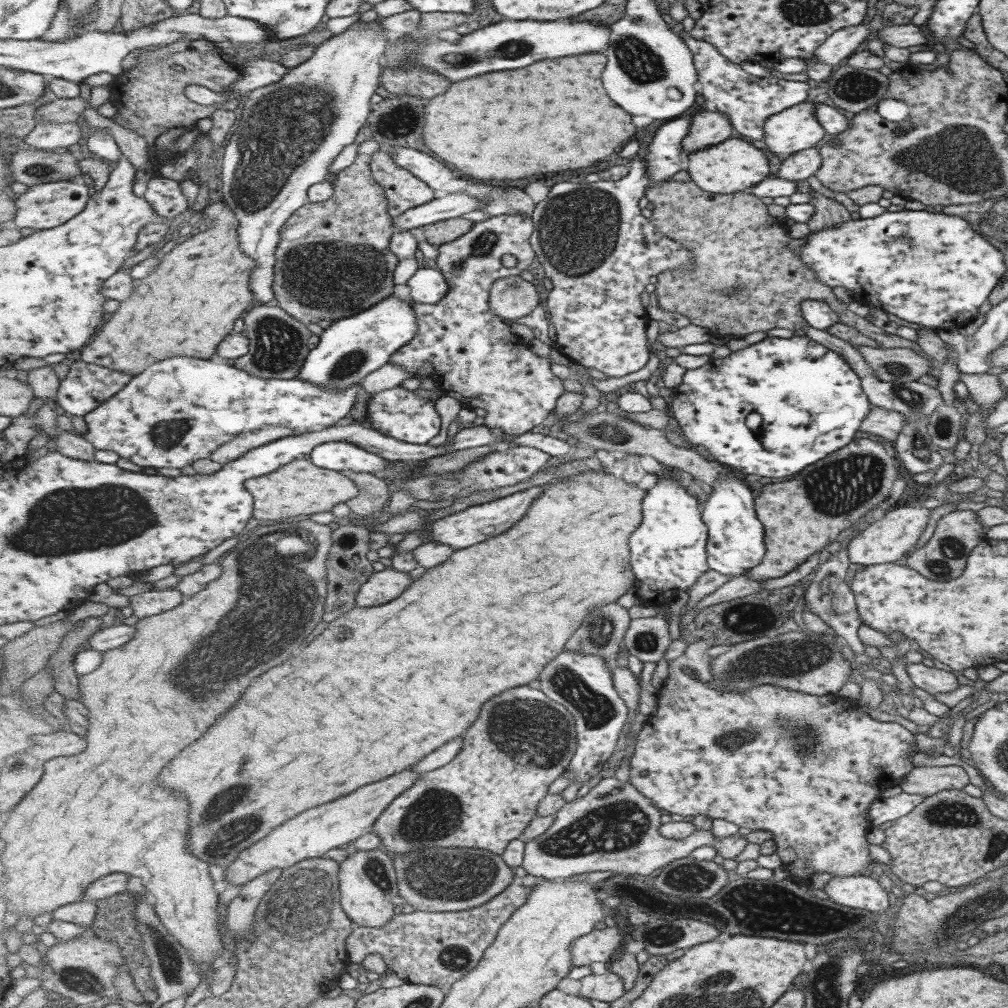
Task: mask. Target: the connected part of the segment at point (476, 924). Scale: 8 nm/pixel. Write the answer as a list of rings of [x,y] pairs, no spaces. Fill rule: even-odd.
[[[517,880],[500,895],[481,906],[455,912],[413,910],[399,913],[385,928],[356,926],[346,940],[350,960],[363,962],[367,954],[378,953],[393,971],[407,983],[426,984],[449,990],[458,980],[469,975],[486,950],[498,939],[499,931],[531,896],[534,886],[523,886]]]

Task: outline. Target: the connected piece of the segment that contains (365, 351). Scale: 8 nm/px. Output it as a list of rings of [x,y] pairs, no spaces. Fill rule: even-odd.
[[[398,288],[386,300],[373,308],[331,323],[324,330],[318,345],[306,358],[299,377],[328,390],[348,390],[362,382],[369,374],[390,363],[394,354],[414,340],[419,332],[417,313],[411,306],[405,288]]]

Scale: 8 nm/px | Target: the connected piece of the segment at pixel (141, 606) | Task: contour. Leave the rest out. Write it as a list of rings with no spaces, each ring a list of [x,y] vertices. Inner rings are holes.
[[[178,585],[164,590],[155,590],[143,592],[136,596],[130,596],[130,606],[133,614],[139,619],[160,615],[176,606],[179,606],[185,599],[178,589]]]

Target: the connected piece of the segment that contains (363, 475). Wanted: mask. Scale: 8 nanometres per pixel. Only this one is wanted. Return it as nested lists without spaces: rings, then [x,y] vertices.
[[[347,471],[345,473],[359,488],[359,494],[346,502],[356,516],[367,517],[373,512],[383,510],[383,506],[391,498],[391,494],[387,491],[388,478],[361,471]]]

